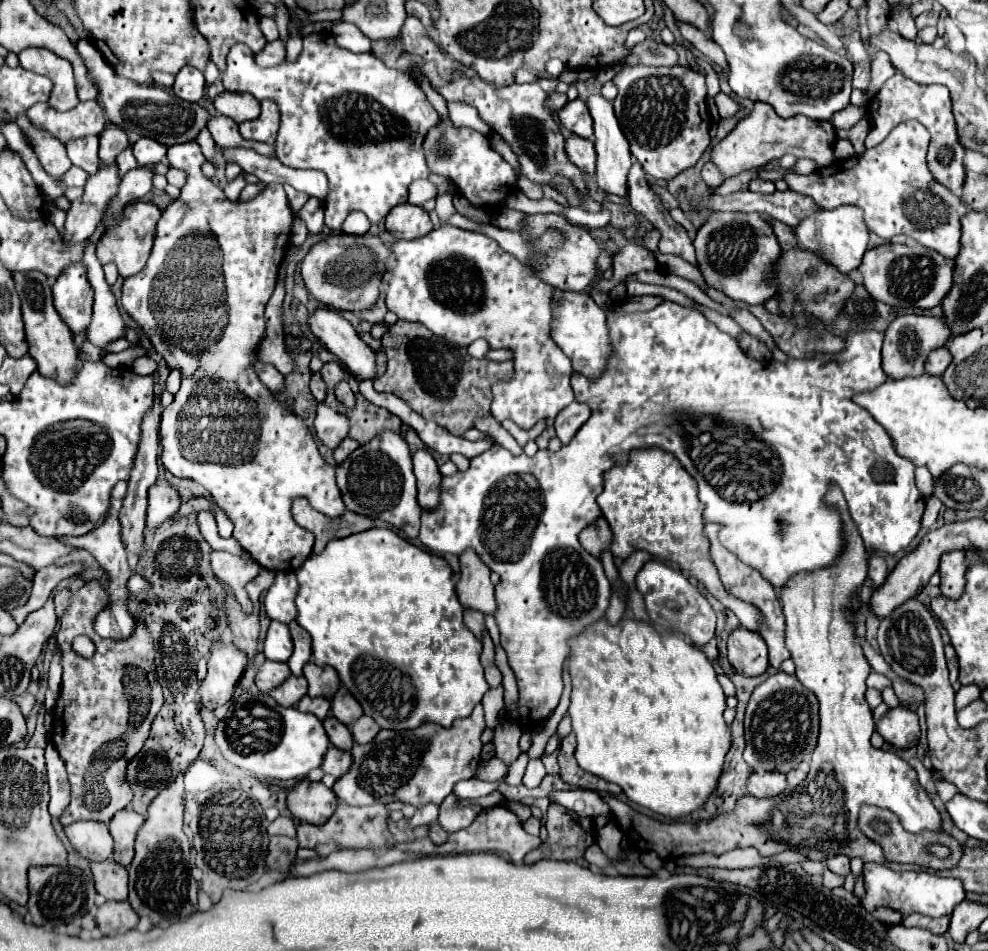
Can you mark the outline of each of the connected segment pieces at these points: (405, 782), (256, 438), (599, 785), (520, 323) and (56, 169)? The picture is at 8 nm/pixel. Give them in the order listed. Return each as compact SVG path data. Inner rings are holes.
M482 704L474 708L474 712L468 718L456 720L450 728L444 728L434 722L426 722L414 730L380 730L376 740L368 744L354 744L350 754L352 754L352 766L350 770L336 780L334 792L340 802L348 806L370 806L370 804L388 804L394 800L400 800L404 804L422 808L426 804L442 804L442 800L452 794L452 788L460 780L470 780L474 778L478 766L480 766L480 750L482 750L482 732L484 732L484 712Z
M184 142L184 144L176 144L176 146L170 146L168 148L168 162L172 168L180 168L186 172L186 184L182 186L180 190L180 198L176 198L164 212L162 212L162 218L158 220L156 224L156 232L164 232L168 234L172 240L172 250L154 250L152 248L152 256L148 260L148 264L144 266L142 272L138 272L136 276L132 278L126 278L124 280L124 286L122 286L122 308L128 312L128 316L144 330L144 334L150 338L152 346L156 348L156 352L162 356L162 360L166 362L168 368L178 368L182 370L182 386L178 390L178 394L174 396L174 402L165 407L162 411L162 422L160 422L160 438L162 438L162 464L166 466L168 472L172 472L174 476L178 478L188 478L188 480L194 480L198 484L202 484L210 494L212 498L216 500L216 504L228 512L228 516L232 518L234 522L234 538L240 542L240 546L244 550L248 550L248 554L252 556L252 560L256 560L260 566L268 568L268 570L296 570L312 552L312 546L314 546L314 536L300 528L292 514L290 514L290 506L292 506L292 500L302 496L302 498L308 498L310 504L330 516L330 518L336 518L340 514L344 514L344 502L342 502L342 496L340 496L340 490L336 486L336 480L334 480L334 468L330 464L324 462L324 458L320 456L318 452L318 444L314 442L314 436L310 432L310 428L306 426L304 418L296 416L294 412L290 412L286 406L282 406L274 394L262 384L262 380L256 376L254 372L254 364L258 362L258 346L260 346L260 340L264 338L266 334L266 320L264 320L264 308L266 308L266 302L270 300L274 288L276 288L276 280L278 280L278 268L286 256L286 250L290 248L290 230L292 230L292 222L294 222L294 212L288 204L288 198L286 198L286 192L280 184L270 184L266 186L260 194L256 194L252 200L248 202L230 202L226 198L226 194L212 184L212 180L208 180L204 174L202 174L202 164L204 164L204 156L202 156L202 150L198 146L198 142ZM202 352L206 352L206 358L208 358L208 376L202 376Z
M568 734L564 740L562 740L562 746L560 746L560 752L558 752L558 764L560 764L560 776L566 784L570 786L576 786L576 788L588 788L588 790L596 790L596 792L604 792L604 794L620 794L622 790L612 784L612 782L606 782L590 772L584 772L576 758L574 758L574 748L576 748L576 740L574 740L574 734Z
M450 224L434 228L424 238L416 238L412 242L396 240L390 250L396 258L396 266L388 270L390 278L386 290L386 308L390 312L394 312L400 320L420 322L436 336L458 346L468 346L476 338L484 338L492 350L506 348L514 352L514 376L492 386L492 414L498 422L510 418L520 428L530 430L540 420L552 422L556 414L574 400L570 388L572 364L550 338L548 302L552 286L536 278L530 268L520 264L512 254L504 252L492 238Z
M20 116L16 120L16 124L20 126L20 130L30 140L30 146L34 148L40 164L44 166L44 170L50 176L62 176L72 166L72 162L66 156L64 144L60 140L56 140L50 132L44 132L44 128L32 126L26 116Z

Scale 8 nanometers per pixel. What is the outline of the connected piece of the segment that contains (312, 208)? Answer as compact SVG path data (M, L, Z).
M310 198L304 208L298 212L300 220L304 220L304 224L308 226L308 234L310 236L316 236L316 234L322 234L322 228L324 228L324 206L320 204L320 200L316 198Z

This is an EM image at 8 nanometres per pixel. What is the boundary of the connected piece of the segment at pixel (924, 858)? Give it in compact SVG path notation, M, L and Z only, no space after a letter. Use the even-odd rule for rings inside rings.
M864 806L862 810L860 810L860 818L858 818L858 826L860 826L860 830L870 838L870 840L876 840L880 846L882 846L882 850L884 850L884 856L886 856L886 860L888 862L910 862L910 864L918 864L918 866L924 866L924 868L932 868L932 870L946 870L946 868L952 868L958 860L960 860L960 856L962 856L962 846L958 844L958 840L954 840L950 834L932 834L932 832L920 832L920 834L908 834L904 828L902 828L902 824L900 824L900 820L892 814L892 812L888 812L888 810L882 810L882 808L870 808L870 806ZM872 820L884 820L886 824L888 824L888 832L886 834L880 834L880 832L876 832L870 824L872 824ZM928 844L942 844L942 846L946 846L946 848L950 848L950 856L948 858L938 858L938 856L934 856L932 852L928 852Z

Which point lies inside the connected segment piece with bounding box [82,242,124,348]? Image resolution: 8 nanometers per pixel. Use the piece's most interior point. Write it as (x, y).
(106, 325)

